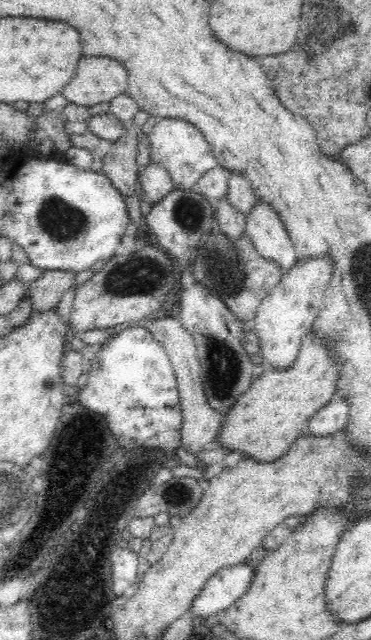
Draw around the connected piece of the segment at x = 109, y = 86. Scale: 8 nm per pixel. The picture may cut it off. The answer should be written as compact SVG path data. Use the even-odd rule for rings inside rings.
M83 55L72 80L59 92L69 103L92 106L127 92L127 70L117 60Z

